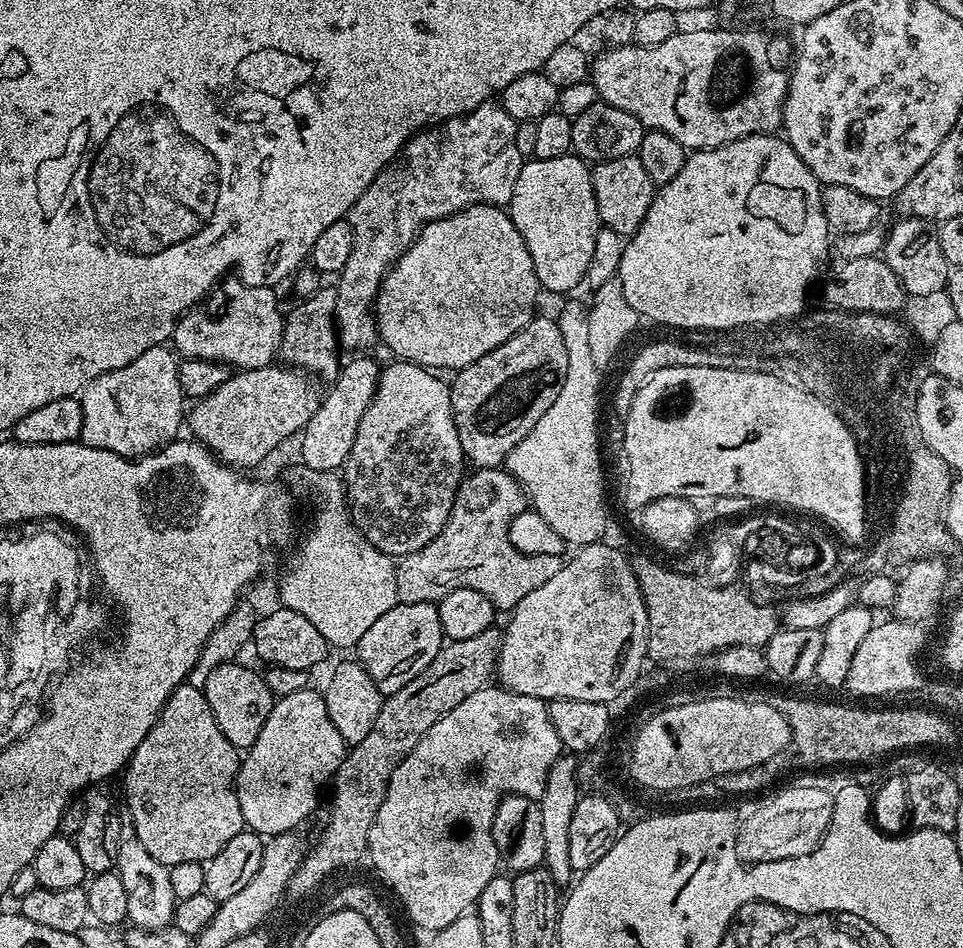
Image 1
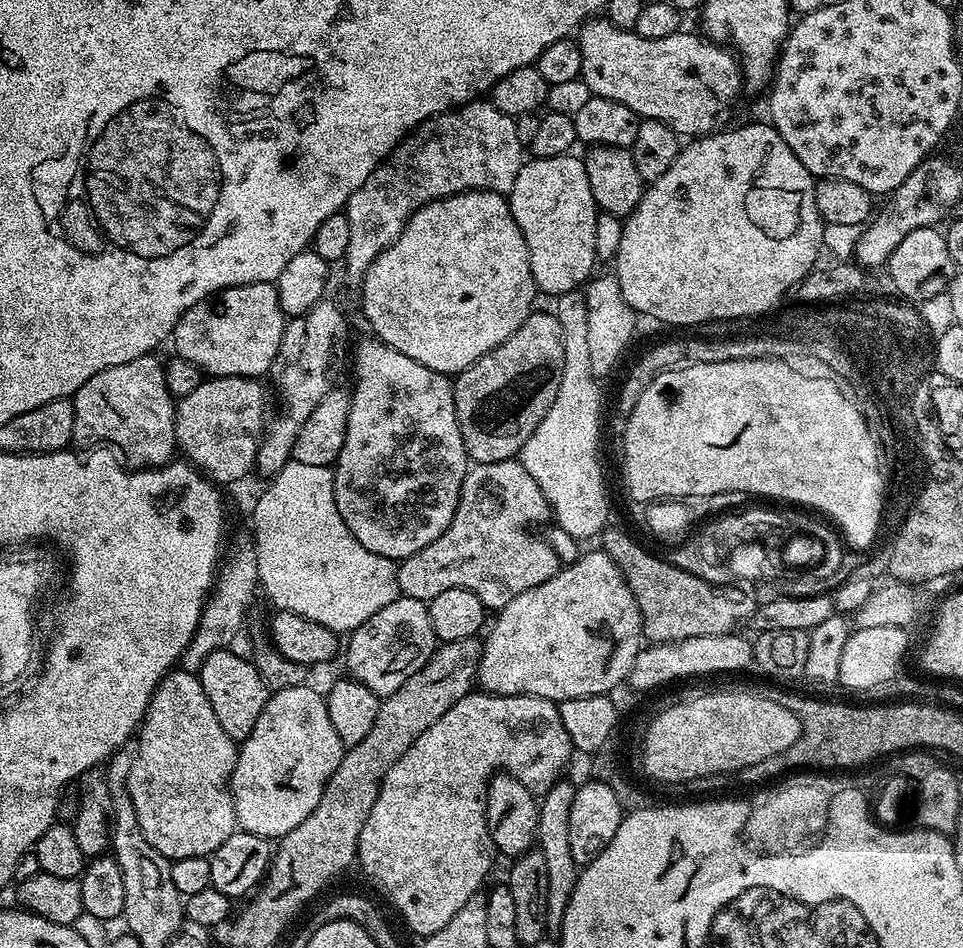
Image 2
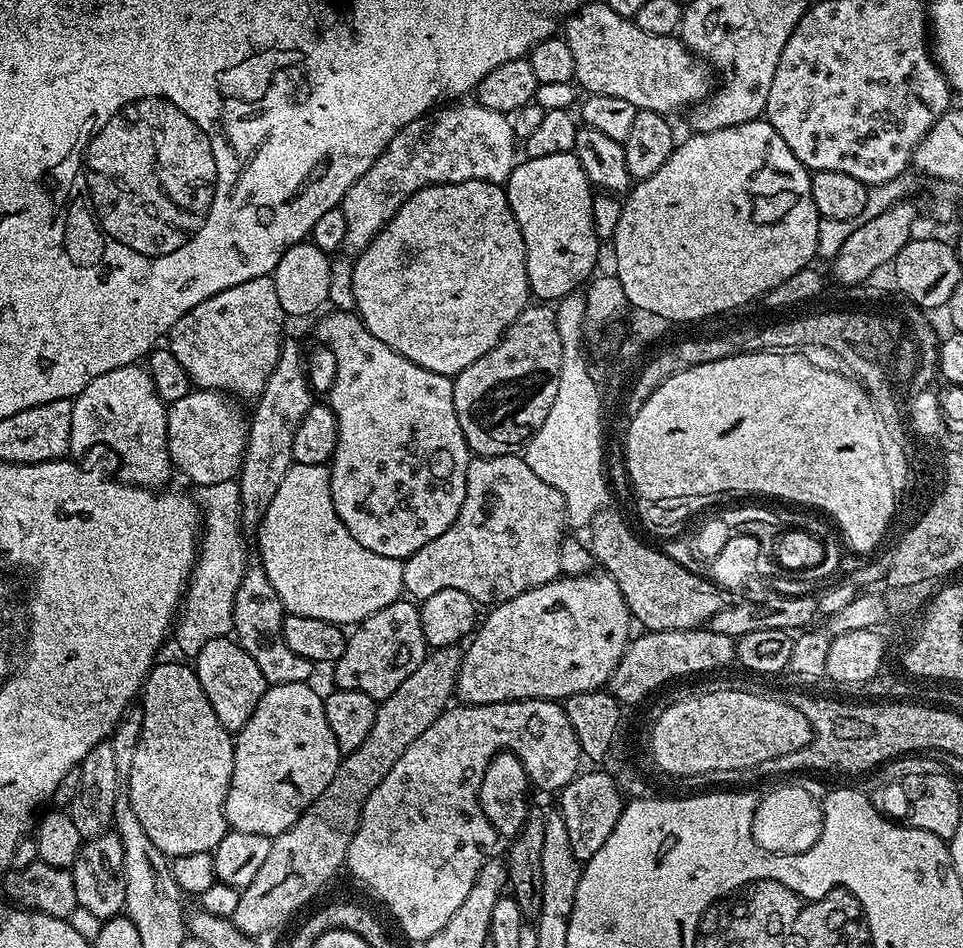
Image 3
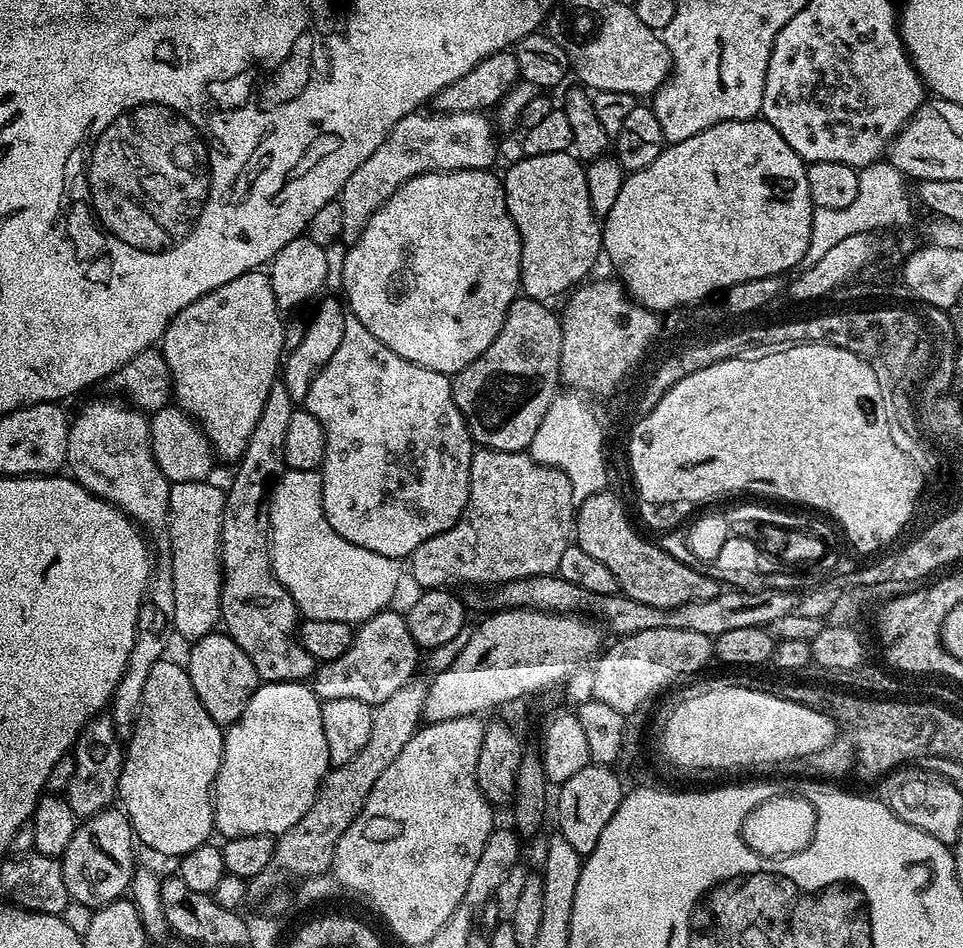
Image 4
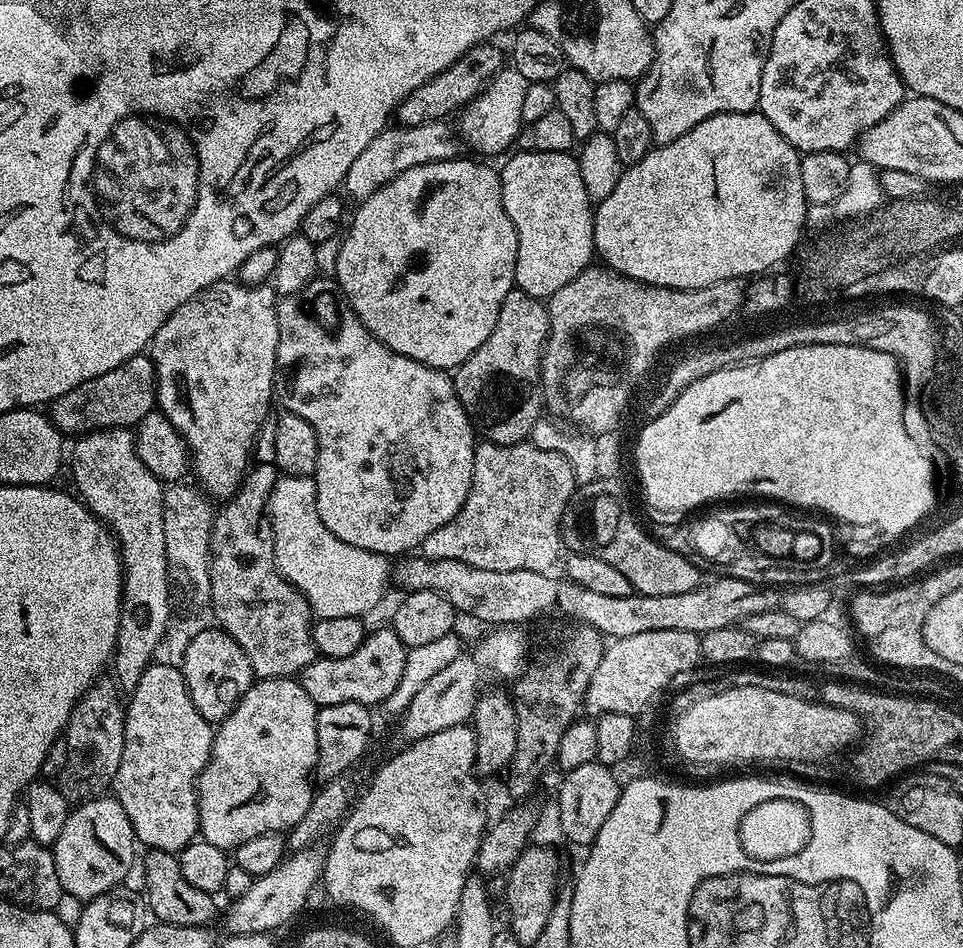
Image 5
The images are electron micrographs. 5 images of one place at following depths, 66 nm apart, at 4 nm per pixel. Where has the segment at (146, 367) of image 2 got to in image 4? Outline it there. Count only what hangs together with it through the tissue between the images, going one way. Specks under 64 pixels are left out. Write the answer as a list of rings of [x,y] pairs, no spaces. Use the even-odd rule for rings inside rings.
[[[96,400],[74,416],[68,429],[66,468],[72,479],[77,480],[87,492],[122,509],[149,537],[163,537],[168,530],[168,499],[171,490],[152,453],[149,417],[139,408],[133,408],[124,402],[119,403],[115,404],[112,400]]]

